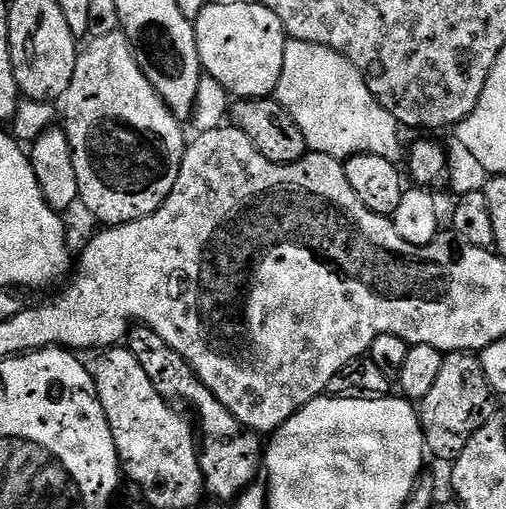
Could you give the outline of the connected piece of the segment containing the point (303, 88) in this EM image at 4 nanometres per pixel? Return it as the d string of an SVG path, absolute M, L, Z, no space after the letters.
M287 38L284 69L276 92L278 104L300 125L307 148L343 161L351 155L381 155L382 127L395 126L392 113L384 109L365 85L360 86L356 68L340 53L324 45Z

